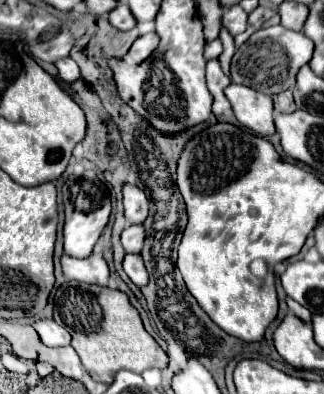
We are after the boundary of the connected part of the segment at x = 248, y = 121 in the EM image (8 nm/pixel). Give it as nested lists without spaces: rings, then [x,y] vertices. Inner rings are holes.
[[[228,84],[224,92],[232,104],[236,120],[242,126],[254,130],[258,136],[264,136],[264,138],[276,132],[270,96],[250,90],[248,86],[242,86],[242,84]]]

